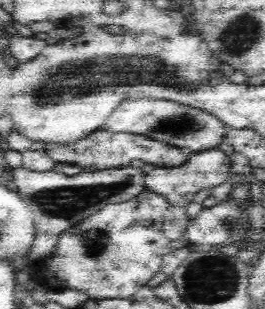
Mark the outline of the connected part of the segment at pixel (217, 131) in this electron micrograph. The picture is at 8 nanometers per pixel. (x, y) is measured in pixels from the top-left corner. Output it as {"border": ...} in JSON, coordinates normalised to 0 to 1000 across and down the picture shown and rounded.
{"border":[[[472,314],[449,333],[449,346],[434,353],[434,366],[419,366],[396,411],[381,411],[381,417],[404,417],[419,430],[540,437],[570,456],[585,450],[623,469],[653,469],[653,476],[721,489],[728,502],[758,495],[758,489],[819,482],[834,469],[834,456],[857,450],[857,405],[804,366],[721,346],[721,340],[660,333],[638,320],[585,320],[585,314]]]}

